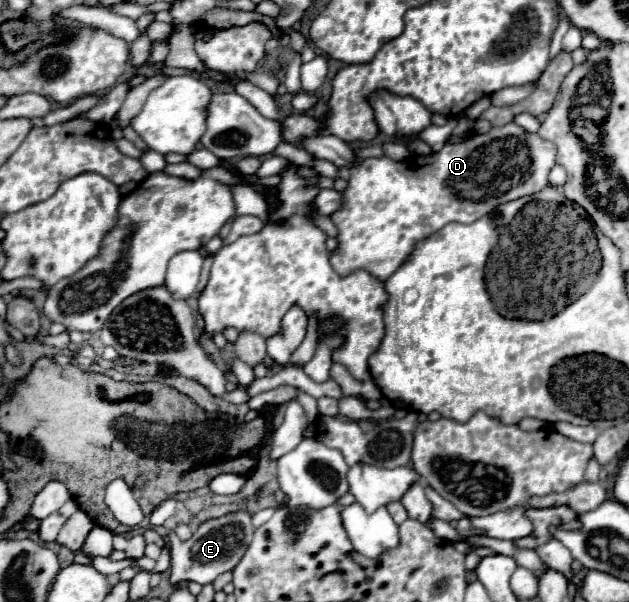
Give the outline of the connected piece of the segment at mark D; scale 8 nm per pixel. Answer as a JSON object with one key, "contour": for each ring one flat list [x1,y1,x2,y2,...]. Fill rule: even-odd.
{"contour":[[514,122,502,128,492,128,488,134,472,134,462,144,446,144,440,152,430,156,412,156,404,162,394,162,386,156,364,158,358,166,350,168,352,178,348,180,348,188,342,192,346,202,344,208,330,216,340,232,340,248,332,254,332,266,340,276,348,276,358,268,364,268,376,278,386,280,408,260,420,240,436,234,446,224,470,224,480,216,490,214,500,204,544,190,548,186,548,172,556,164,554,158,554,144,540,140,538,134,530,134]]}

